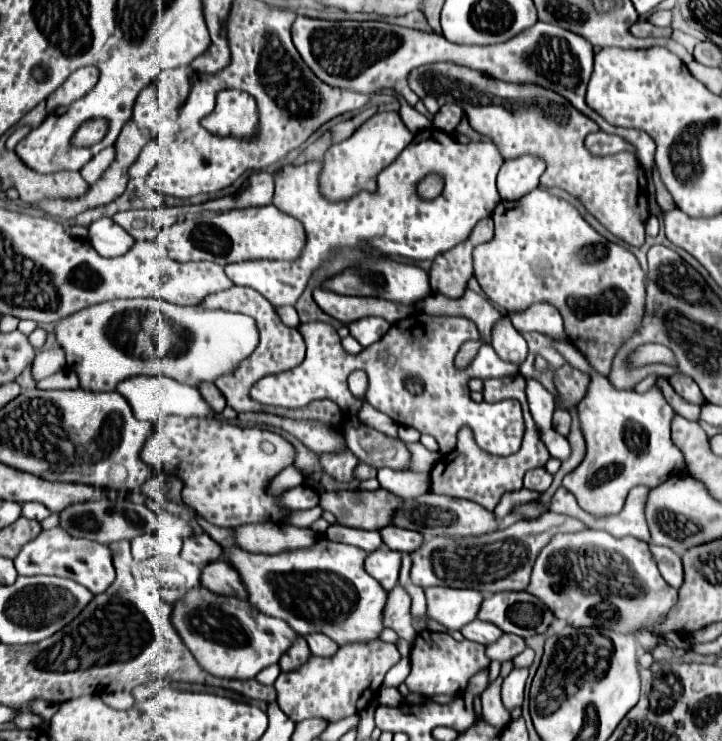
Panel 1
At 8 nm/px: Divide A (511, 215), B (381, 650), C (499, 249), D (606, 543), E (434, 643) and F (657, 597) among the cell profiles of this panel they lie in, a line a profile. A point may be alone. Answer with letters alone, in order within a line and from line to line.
A C
B
D F
E

